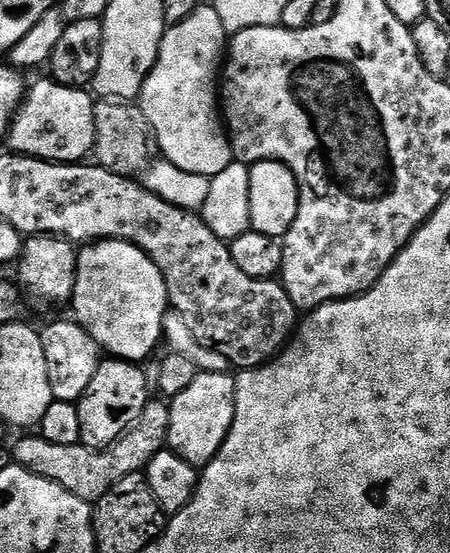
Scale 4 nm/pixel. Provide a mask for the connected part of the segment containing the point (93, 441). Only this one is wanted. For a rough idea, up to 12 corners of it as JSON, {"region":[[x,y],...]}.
{"region":[[105,358],[76,403],[80,442],[102,450],[146,409],[143,366]]}

